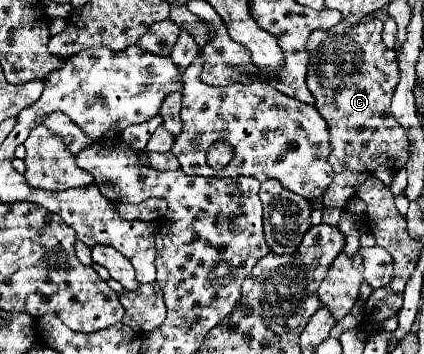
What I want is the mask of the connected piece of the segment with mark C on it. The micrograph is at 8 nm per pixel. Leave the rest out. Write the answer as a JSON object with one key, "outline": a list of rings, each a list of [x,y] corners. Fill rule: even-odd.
{"outline":[[[372,18],[360,24],[348,24],[346,20],[330,28],[328,32],[316,30],[308,40],[308,52],[310,52],[310,68],[306,84],[316,98],[316,110],[320,116],[328,122],[330,128],[330,144],[332,154],[328,156],[328,162],[334,170],[334,182],[328,186],[324,194],[324,206],[326,208],[344,208],[344,204],[356,194],[358,186],[376,170],[376,166],[386,166],[390,172],[398,172],[406,166],[408,160],[408,140],[404,128],[396,124],[390,102],[392,92],[396,90],[396,84],[400,80],[398,64],[396,64],[396,52],[388,50],[382,42],[382,20]]]}

